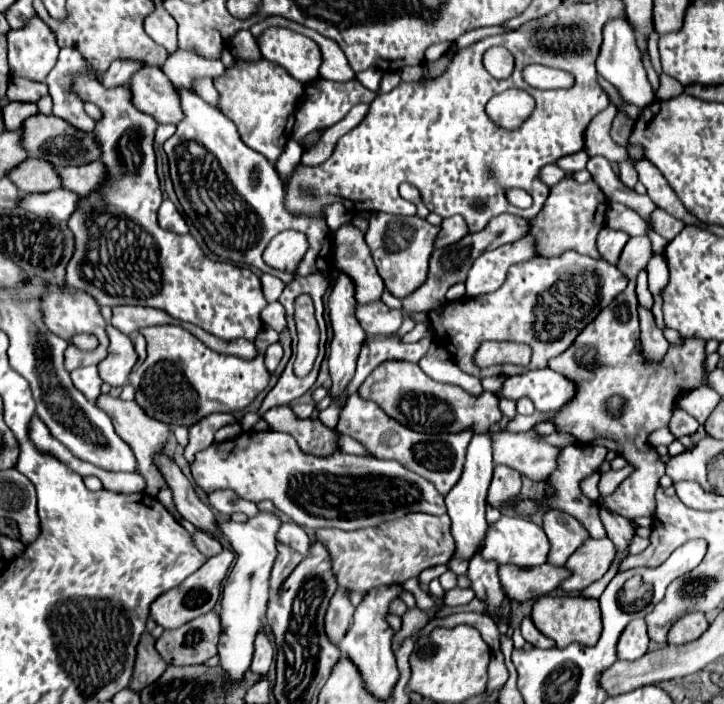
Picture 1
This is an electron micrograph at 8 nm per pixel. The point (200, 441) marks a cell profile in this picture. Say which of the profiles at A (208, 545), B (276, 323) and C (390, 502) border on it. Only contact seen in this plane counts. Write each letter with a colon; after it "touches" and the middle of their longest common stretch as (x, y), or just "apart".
A: apart
B: apart
C: touches (202, 449)

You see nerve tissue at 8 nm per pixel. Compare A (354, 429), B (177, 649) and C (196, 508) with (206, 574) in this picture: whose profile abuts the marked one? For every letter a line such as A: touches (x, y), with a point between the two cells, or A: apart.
A: apart
B: touches (190, 619)
C: apart

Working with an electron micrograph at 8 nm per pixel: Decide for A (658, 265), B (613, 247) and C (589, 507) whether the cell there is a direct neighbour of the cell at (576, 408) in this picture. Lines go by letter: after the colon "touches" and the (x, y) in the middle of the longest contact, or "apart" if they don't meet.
A: touches (650, 259)
B: touches (621, 250)
C: touches (594, 444)

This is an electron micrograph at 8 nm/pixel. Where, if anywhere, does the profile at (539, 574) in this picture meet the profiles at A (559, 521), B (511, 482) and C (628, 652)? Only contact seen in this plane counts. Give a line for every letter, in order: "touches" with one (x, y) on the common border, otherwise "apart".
A: touches (555, 564)
B: apart
C: apart

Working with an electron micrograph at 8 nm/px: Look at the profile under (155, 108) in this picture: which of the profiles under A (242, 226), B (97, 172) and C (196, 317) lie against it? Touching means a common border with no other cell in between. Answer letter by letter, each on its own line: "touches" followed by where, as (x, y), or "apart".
A: touches (181, 105)
B: apart
C: touches (140, 109)

